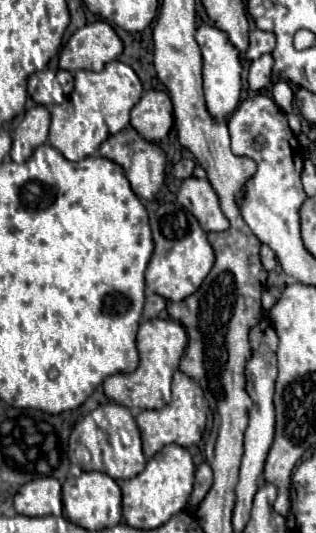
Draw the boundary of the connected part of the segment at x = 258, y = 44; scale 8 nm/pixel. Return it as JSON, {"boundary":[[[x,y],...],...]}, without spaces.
{"boundary":[[[252,29],[250,31],[250,49],[246,51],[246,59],[254,61],[264,53],[272,53],[274,45],[276,45],[276,41],[268,41],[268,33],[264,33],[260,29]]]}

